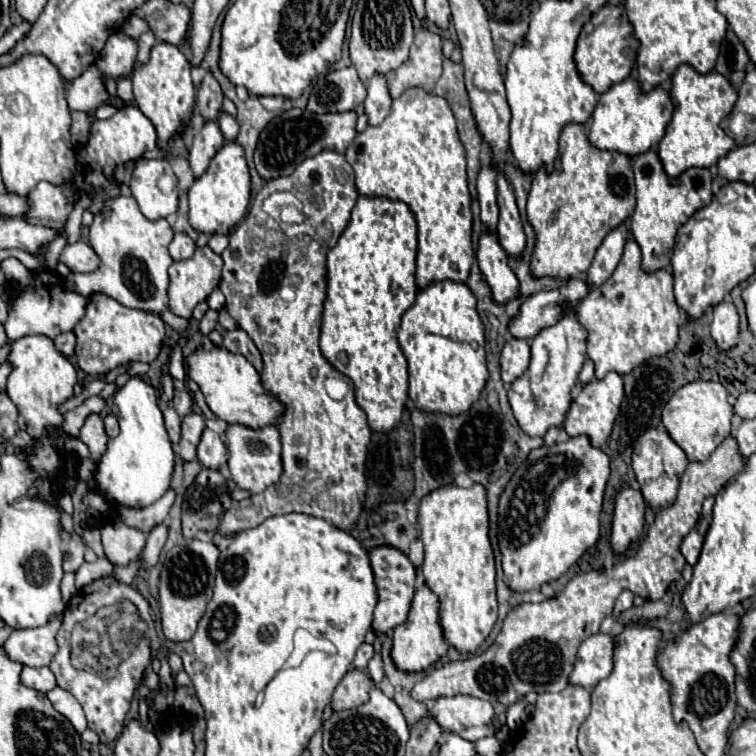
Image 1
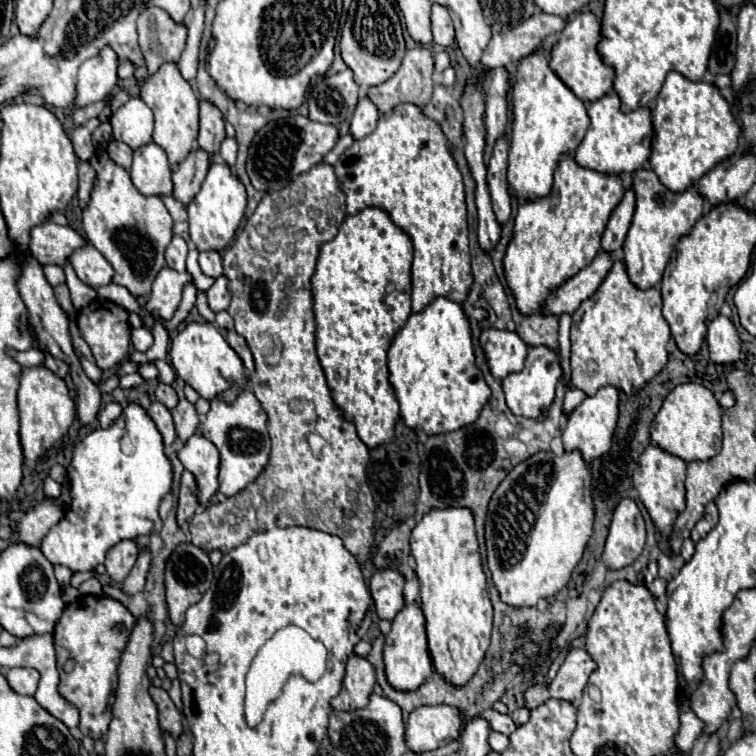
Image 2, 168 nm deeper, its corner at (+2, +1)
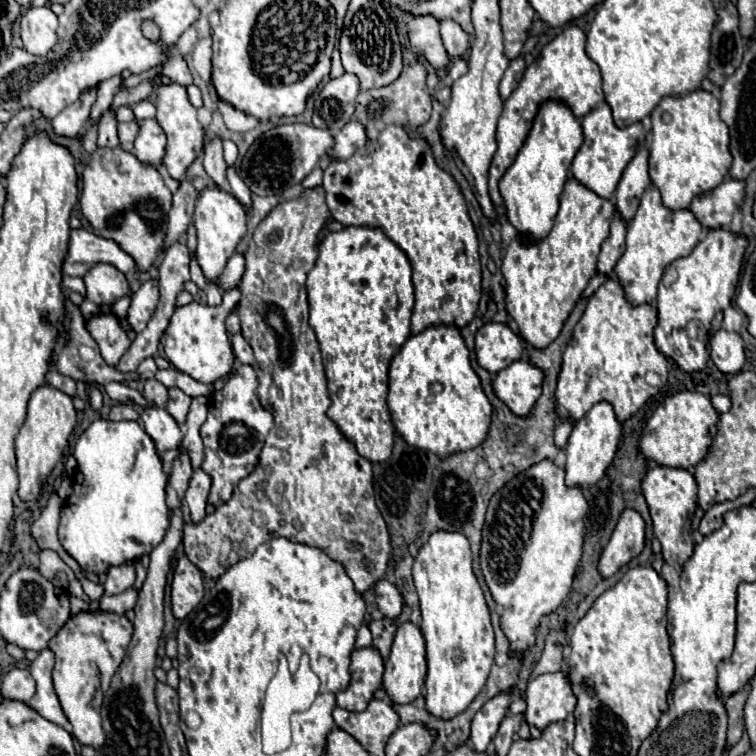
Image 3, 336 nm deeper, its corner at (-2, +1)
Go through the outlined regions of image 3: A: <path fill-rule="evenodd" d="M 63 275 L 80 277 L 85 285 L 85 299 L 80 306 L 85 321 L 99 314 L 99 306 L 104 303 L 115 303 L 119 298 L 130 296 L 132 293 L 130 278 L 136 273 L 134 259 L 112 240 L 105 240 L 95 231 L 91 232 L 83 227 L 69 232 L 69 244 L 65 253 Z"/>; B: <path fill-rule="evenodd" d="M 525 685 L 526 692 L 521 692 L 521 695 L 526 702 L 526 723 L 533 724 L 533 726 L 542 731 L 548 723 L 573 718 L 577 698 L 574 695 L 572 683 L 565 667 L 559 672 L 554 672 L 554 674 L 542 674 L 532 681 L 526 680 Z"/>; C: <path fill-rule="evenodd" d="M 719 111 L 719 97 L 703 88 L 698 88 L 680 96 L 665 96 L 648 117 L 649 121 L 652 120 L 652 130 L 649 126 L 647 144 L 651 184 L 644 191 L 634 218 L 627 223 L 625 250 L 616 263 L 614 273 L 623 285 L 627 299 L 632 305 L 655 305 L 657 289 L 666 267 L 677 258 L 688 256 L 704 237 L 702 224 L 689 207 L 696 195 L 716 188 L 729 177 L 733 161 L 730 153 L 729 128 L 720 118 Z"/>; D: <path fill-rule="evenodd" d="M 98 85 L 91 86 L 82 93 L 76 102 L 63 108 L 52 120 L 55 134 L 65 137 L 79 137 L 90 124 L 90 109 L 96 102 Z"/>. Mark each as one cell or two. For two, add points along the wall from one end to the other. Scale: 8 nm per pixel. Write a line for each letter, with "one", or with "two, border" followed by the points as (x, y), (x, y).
A: two, border (128, 276), (111, 263), (98, 261), (83, 275), (83, 278)
B: one
C: two, border (651, 183), (658, 188), (661, 200), (667, 207), (672, 209), (688, 208)
D: one

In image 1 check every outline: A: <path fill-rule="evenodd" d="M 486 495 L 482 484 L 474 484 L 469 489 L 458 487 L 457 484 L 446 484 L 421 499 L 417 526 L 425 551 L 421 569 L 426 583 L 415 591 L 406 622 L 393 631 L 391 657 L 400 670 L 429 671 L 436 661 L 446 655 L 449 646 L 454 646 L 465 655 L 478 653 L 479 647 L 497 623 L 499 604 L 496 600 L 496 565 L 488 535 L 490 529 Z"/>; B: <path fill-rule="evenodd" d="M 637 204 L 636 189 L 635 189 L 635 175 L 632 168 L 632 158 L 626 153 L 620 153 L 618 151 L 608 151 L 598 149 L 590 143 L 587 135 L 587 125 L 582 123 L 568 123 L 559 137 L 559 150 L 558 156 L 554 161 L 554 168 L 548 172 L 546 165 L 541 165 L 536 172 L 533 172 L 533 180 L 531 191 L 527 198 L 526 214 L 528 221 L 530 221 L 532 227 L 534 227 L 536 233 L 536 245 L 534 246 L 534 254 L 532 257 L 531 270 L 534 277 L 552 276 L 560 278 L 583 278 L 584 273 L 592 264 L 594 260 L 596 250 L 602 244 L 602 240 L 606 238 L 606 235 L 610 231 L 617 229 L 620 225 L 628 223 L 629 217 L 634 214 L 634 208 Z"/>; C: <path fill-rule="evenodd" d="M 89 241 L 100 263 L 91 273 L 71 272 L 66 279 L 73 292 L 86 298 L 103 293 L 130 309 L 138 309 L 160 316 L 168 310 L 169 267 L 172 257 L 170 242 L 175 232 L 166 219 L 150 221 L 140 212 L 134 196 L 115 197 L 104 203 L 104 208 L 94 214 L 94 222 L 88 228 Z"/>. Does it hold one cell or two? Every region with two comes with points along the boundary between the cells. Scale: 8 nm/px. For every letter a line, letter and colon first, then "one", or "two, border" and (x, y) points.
A: two, border (425, 583), (438, 597), (439, 624), (443, 630), (443, 636), (449, 645)
B: one
C: one

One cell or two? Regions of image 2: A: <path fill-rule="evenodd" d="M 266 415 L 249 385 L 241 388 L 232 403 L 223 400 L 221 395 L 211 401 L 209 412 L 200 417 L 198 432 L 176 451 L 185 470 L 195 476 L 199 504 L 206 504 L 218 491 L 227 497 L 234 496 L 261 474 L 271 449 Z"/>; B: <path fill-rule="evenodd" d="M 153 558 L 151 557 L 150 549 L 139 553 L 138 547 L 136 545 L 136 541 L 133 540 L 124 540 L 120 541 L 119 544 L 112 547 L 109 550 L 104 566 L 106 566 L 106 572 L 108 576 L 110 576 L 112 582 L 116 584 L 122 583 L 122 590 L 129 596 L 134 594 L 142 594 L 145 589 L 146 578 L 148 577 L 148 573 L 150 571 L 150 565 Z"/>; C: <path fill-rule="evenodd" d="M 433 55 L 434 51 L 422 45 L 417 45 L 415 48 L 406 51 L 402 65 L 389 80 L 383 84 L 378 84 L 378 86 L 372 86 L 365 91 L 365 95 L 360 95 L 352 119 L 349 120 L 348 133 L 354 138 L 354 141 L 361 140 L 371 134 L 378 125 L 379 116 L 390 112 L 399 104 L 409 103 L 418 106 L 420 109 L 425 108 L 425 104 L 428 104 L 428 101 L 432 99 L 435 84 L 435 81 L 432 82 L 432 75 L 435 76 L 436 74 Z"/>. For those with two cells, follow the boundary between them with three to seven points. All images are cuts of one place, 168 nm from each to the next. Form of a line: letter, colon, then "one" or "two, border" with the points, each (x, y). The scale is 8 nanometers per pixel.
A: two, border (198, 432), (215, 446), (219, 454), (217, 471), (218, 490)
B: two, border (139, 553), (131, 568), (122, 583)
C: two, border (364, 95), (375, 105), (377, 111), (381, 114)

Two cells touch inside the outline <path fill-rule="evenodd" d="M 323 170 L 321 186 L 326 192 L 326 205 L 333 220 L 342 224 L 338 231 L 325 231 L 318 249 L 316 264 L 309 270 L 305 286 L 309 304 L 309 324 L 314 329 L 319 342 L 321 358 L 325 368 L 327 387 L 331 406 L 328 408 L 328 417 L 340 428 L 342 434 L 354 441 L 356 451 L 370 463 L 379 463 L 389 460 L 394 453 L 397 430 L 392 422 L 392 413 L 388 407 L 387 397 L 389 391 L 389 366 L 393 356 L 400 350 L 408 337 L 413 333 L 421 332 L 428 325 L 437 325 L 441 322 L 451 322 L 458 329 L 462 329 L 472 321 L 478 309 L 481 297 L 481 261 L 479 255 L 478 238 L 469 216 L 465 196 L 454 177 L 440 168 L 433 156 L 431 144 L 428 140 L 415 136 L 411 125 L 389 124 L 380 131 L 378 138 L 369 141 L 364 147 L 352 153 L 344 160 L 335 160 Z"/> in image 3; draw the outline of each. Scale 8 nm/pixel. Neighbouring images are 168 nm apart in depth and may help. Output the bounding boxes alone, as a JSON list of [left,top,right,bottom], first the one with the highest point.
[[321,124,481,333],[305,226,415,463]]

